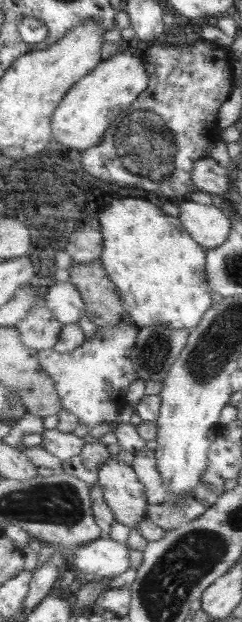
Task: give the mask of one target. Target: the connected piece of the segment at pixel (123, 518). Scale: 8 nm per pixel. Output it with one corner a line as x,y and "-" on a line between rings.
107,460
99,472
97,484
118,522
136,529
139,522
147,518
149,502
145,486
131,465

